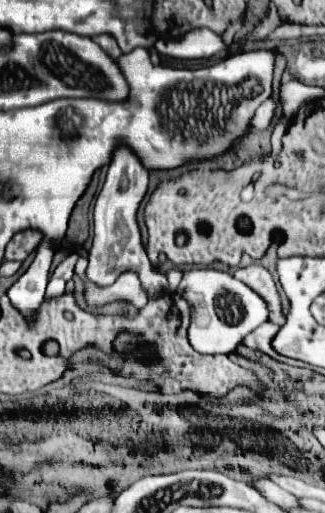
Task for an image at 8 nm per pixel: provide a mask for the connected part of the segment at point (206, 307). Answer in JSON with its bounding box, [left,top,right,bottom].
[177,268,267,354]

